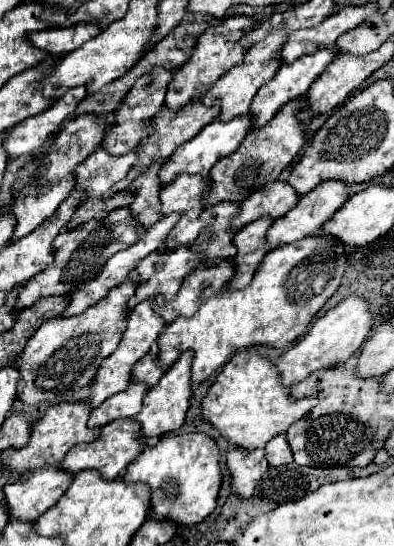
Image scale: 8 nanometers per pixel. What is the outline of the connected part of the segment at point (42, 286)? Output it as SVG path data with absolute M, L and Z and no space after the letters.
M128 206L108 212L108 216L102 220L88 220L88 222L80 224L78 228L62 230L54 240L54 248L56 248L54 262L46 270L38 272L34 278L30 278L26 282L26 286L22 288L22 292L16 300L16 308L18 310L28 308L30 304L34 304L36 300L40 300L44 296L60 296L60 294L70 294L70 292L78 290L82 284L86 284L98 276L98 272L102 270L102 266L106 264L106 260L112 254L136 244L144 234L146 234L146 226L136 222L136 218Z

